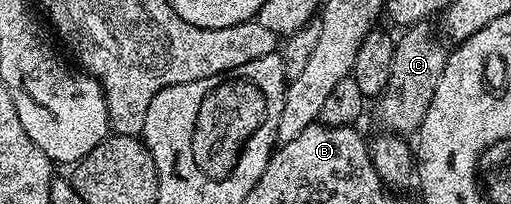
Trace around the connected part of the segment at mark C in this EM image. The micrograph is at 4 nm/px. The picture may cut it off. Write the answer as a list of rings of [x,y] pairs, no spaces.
[[[424,21],[416,23],[402,32],[403,36],[398,36],[393,61],[389,69],[389,81],[387,88],[383,90],[382,95],[378,96],[379,103],[379,123],[384,132],[393,135],[402,135],[404,137],[418,132],[421,121],[425,121],[425,113],[429,113],[429,105],[433,101],[433,93],[437,93],[437,81],[441,81],[441,73],[447,64],[449,54],[448,48],[443,48],[439,44],[440,36],[431,32],[430,22]]]

